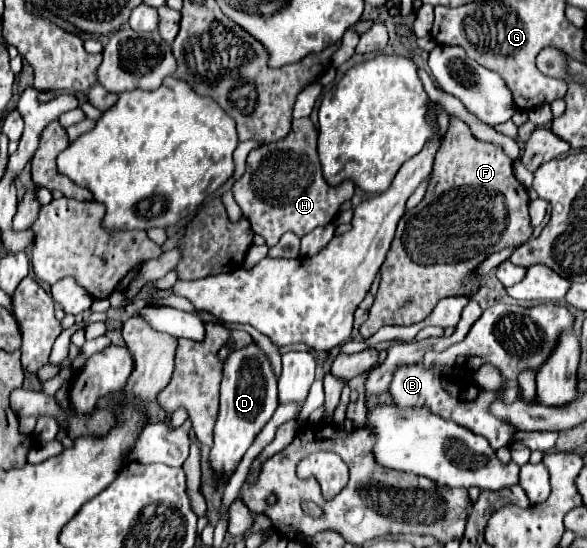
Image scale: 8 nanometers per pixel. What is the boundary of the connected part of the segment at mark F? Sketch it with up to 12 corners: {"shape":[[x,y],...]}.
{"shape":[[450,116],[368,320],[414,324],[532,236],[500,146]]}

